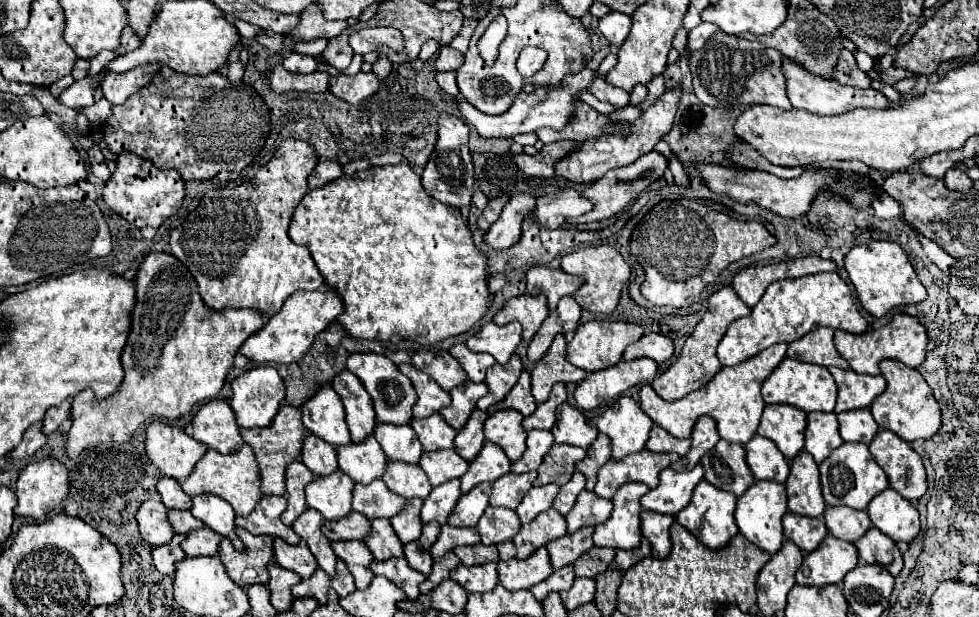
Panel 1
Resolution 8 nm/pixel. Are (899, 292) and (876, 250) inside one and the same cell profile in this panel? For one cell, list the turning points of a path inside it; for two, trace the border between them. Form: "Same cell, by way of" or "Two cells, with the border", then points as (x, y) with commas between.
Same cell, by way of (894, 268)

